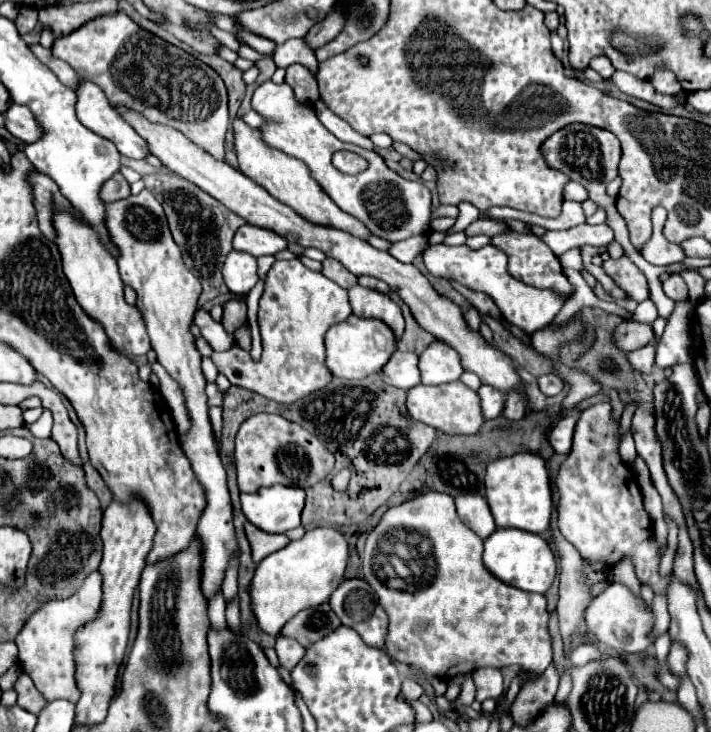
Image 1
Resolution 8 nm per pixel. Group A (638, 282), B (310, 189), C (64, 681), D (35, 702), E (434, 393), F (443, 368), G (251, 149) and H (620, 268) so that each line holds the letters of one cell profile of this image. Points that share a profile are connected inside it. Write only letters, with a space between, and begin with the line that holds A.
A H
B G
C
D
E
F

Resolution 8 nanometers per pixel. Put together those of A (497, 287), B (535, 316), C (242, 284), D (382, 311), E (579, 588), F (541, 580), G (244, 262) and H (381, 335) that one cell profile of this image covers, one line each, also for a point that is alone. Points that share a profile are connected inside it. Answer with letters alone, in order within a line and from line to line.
A B
C G
D
E
F
H

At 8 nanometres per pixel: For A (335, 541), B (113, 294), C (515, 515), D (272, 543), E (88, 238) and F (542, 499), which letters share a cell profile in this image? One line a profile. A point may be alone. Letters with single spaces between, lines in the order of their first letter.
A
B E
C F
D

